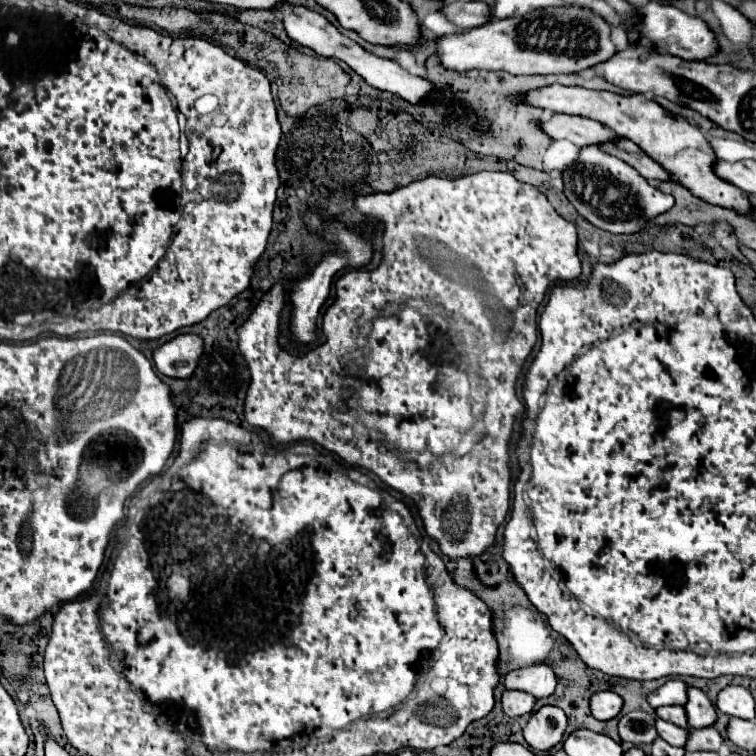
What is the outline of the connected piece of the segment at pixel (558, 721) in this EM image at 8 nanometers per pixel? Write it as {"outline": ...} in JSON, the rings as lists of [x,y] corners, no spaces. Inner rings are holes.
{"outline":[[[542,706],[538,712],[532,714],[524,728],[524,740],[540,752],[554,748],[566,730],[566,714],[554,706]]]}

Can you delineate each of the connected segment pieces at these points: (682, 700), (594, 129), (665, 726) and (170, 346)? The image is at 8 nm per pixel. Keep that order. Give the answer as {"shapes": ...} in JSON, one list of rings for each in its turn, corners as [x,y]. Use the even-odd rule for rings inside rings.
{"shapes":[[[[674,678],[674,680],[668,680],[664,686],[660,686],[656,692],[652,692],[648,696],[648,702],[652,708],[660,708],[660,706],[684,706],[686,704],[686,688],[688,684]]],[[[554,114],[550,122],[540,122],[540,126],[550,138],[556,140],[564,138],[576,146],[590,146],[590,144],[604,144],[618,140],[618,136],[608,126],[580,116]]],[[[656,720],[656,730],[660,734],[660,738],[664,738],[668,744],[672,746],[686,746],[686,736],[690,734],[688,728],[678,728],[676,724],[670,724],[670,722],[664,722],[664,720]]],[[[180,334],[154,350],[154,366],[170,378],[190,378],[202,354],[202,338],[196,334]]]]}

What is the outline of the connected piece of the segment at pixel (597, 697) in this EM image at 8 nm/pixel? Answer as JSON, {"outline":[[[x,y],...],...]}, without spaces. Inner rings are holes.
{"outline":[[[598,692],[590,700],[590,710],[596,720],[612,720],[622,710],[622,698],[614,692]]]}

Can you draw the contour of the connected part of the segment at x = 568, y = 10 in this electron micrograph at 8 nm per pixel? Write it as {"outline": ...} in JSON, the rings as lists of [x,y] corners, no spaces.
{"outline":[[[570,4],[570,6],[542,8],[542,10],[530,12],[526,16],[492,20],[484,26],[472,28],[470,32],[442,36],[442,38],[438,38],[436,44],[440,50],[442,66],[450,68],[450,70],[458,70],[458,72],[478,68],[478,70],[504,70],[510,74],[578,74],[586,68],[606,62],[608,56],[614,56],[616,46],[610,40],[610,32],[612,32],[612,26],[606,20],[602,20],[602,16],[598,16],[590,8]]]}

